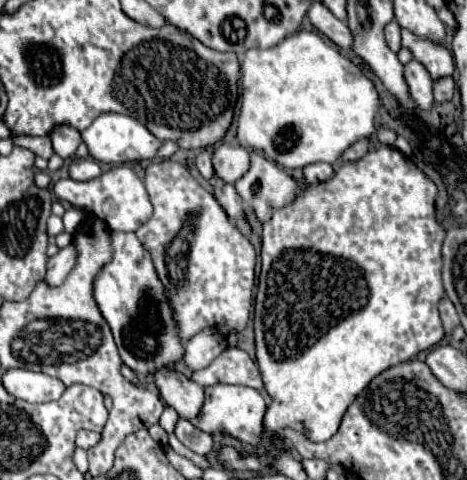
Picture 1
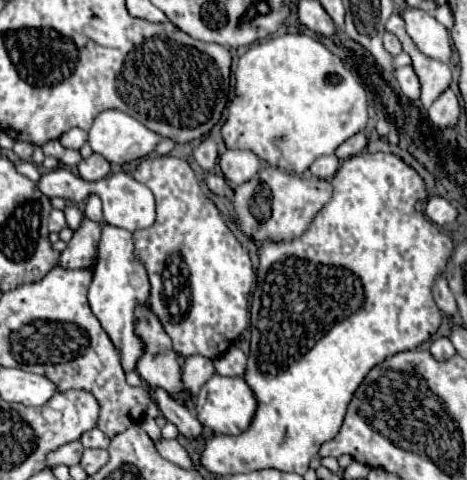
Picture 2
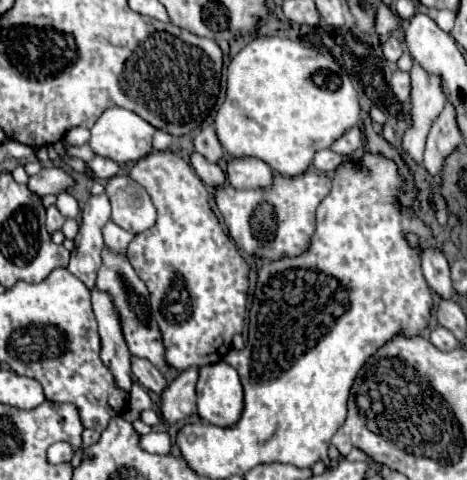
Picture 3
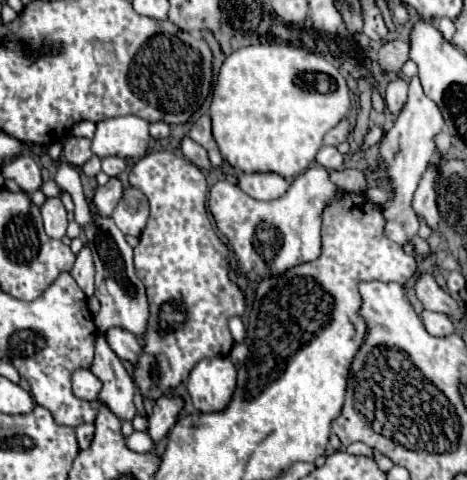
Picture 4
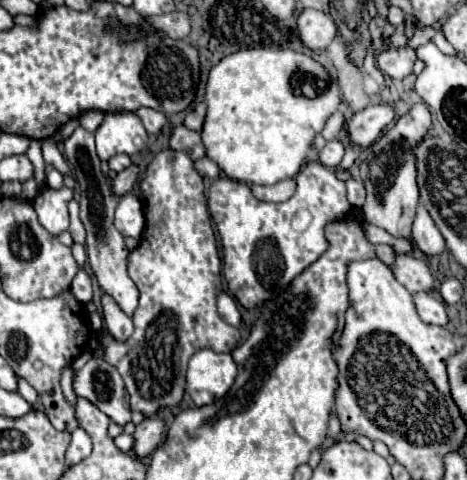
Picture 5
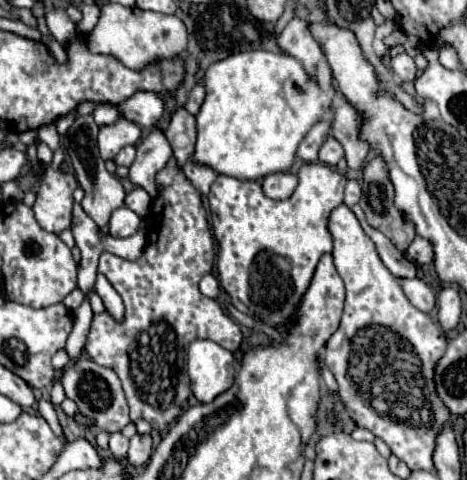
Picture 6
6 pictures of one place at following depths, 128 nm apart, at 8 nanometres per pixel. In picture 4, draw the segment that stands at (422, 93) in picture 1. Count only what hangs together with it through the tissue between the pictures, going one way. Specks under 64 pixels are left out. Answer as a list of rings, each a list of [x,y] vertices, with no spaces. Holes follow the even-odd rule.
[[[396,78],[388,84],[386,90],[386,106],[392,114],[398,114],[400,108],[406,104],[406,96],[408,96],[408,82],[402,78]]]

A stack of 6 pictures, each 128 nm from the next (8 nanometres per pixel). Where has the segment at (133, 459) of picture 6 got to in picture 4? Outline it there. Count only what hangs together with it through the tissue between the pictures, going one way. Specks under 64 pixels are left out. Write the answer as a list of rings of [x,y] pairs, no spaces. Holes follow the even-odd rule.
[[[160,396],[154,404],[154,410],[152,414],[148,416],[148,434],[160,442],[168,430],[176,424],[178,416],[180,416],[180,410],[184,406],[184,400],[180,396]]]

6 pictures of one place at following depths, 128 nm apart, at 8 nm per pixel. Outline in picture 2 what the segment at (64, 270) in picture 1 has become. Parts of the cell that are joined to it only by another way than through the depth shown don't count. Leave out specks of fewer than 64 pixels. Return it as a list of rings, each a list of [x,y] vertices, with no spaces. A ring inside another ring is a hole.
[[[84,218],[80,230],[74,232],[72,240],[66,244],[66,248],[60,254],[58,266],[62,268],[88,268],[98,256],[98,240],[100,240],[102,226]]]

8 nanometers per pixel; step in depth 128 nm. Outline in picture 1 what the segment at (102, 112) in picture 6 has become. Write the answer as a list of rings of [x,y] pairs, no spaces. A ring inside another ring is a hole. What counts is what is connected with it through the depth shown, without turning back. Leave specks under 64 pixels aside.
[[[60,124],[56,128],[52,128],[52,132],[48,134],[52,140],[52,150],[54,154],[62,156],[64,160],[76,154],[76,148],[80,144],[80,132],[68,124]]]

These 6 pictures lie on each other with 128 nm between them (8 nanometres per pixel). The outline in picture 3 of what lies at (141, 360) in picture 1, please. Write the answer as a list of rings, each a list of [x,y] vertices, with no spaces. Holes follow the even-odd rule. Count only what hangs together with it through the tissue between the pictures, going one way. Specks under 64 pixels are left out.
[[[108,222],[106,226],[104,226],[104,242],[106,242],[106,248],[110,250],[110,252],[116,252],[116,254],[126,254],[126,248],[128,248],[128,244],[132,242],[132,238],[134,238],[134,234],[132,232],[128,232],[128,230],[124,230],[124,228],[120,228],[120,226],[116,226],[114,222]],[[92,288],[92,308],[98,320],[98,332],[102,338],[102,360],[112,370],[116,384],[124,390],[132,386],[130,352],[120,328],[120,316],[116,316],[116,306],[108,292]]]

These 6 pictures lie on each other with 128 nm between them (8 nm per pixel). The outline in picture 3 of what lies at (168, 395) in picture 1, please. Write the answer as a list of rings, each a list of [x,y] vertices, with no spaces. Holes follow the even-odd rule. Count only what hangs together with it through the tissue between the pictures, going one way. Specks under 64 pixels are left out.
[[[104,248],[102,266],[100,266],[100,272],[98,272],[96,286],[100,290],[106,290],[106,292],[112,294],[116,310],[118,310],[120,320],[122,320],[124,338],[128,342],[132,356],[140,356],[140,358],[152,362],[158,370],[168,366],[168,362],[164,358],[164,342],[162,342],[162,336],[160,336],[160,328],[158,328],[156,320],[152,318],[152,312],[150,312],[148,290],[146,290],[144,282],[138,278],[138,274],[134,272],[134,268],[130,266],[128,258],[122,256],[122,254],[112,254],[108,248]]]

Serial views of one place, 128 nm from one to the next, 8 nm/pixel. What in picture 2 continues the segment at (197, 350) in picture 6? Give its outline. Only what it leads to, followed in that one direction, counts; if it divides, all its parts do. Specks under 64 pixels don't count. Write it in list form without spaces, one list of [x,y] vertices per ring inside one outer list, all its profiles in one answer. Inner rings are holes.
[[[214,374],[198,392],[194,410],[196,410],[196,416],[202,422],[202,426],[208,426],[214,434],[238,436],[240,432],[244,432],[250,426],[252,416],[256,414],[256,398],[244,378],[228,378],[228,376]]]

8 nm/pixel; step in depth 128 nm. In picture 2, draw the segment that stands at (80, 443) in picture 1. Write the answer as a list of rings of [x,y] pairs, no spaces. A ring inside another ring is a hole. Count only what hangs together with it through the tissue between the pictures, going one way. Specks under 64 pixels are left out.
[[[92,428],[92,430],[82,434],[80,442],[82,442],[84,448],[108,448],[110,438],[104,436],[104,432],[100,428]]]

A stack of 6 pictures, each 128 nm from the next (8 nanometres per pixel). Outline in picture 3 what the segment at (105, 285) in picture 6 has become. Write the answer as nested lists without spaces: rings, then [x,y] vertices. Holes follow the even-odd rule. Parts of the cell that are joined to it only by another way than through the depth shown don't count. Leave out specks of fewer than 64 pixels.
[[[132,358],[132,372],[136,376],[136,380],[146,386],[148,390],[152,390],[158,398],[162,398],[162,392],[166,390],[166,378],[148,362],[142,358]]]

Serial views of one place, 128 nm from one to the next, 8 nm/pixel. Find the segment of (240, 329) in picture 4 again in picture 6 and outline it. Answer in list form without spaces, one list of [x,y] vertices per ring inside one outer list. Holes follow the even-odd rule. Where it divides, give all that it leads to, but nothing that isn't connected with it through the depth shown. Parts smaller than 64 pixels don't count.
[[[208,274],[208,276],[204,276],[200,280],[200,292],[204,296],[210,296],[210,298],[218,298],[220,296],[220,286],[218,286],[218,282],[216,282],[216,278],[212,274]]]

